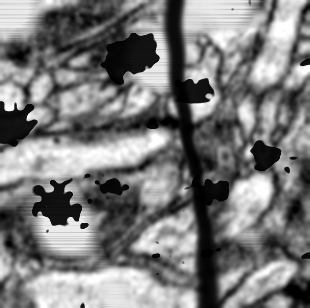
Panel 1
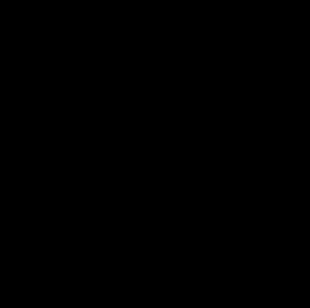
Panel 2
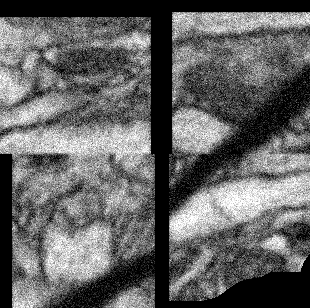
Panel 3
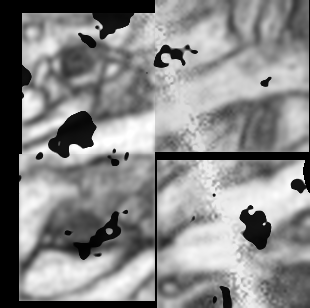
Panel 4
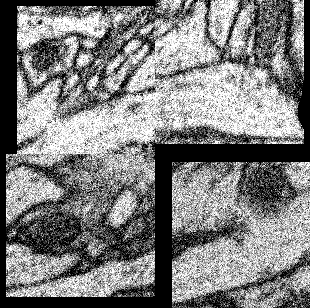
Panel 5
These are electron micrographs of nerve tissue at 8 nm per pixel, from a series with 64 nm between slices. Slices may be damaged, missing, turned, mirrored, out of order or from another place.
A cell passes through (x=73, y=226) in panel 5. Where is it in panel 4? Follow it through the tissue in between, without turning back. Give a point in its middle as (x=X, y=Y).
(x=89, y=222)

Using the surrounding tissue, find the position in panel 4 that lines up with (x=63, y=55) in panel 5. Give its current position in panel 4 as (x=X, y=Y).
(x=88, y=64)

